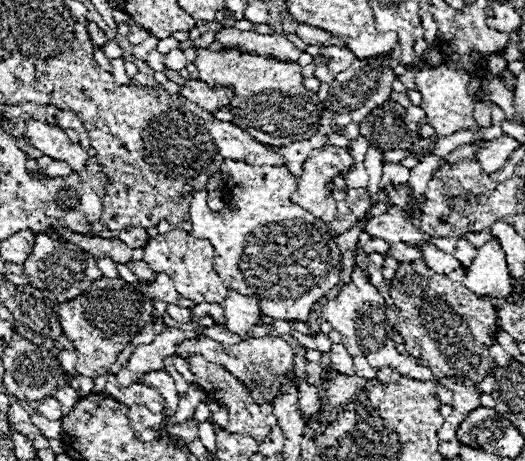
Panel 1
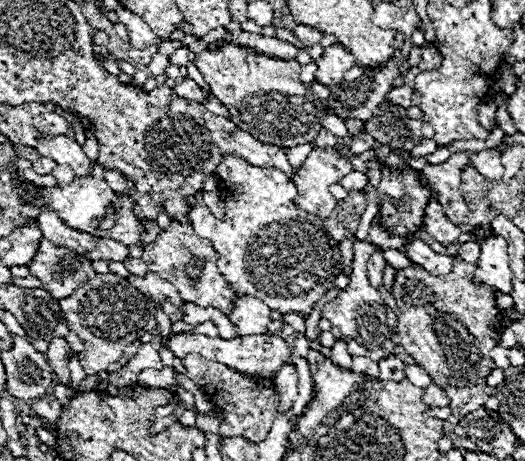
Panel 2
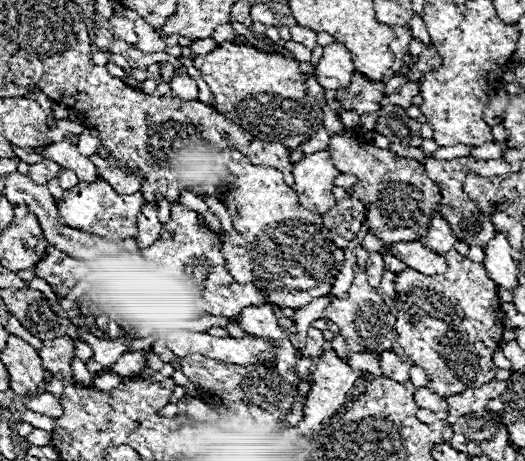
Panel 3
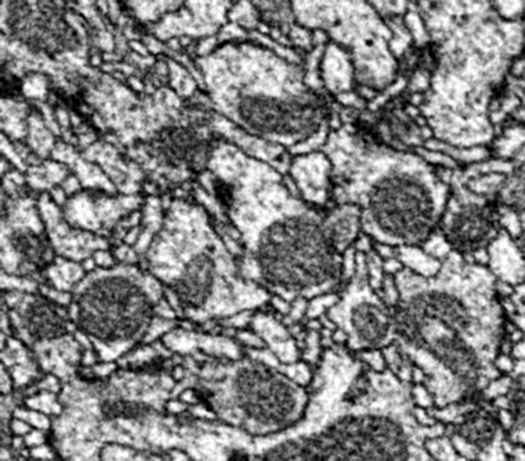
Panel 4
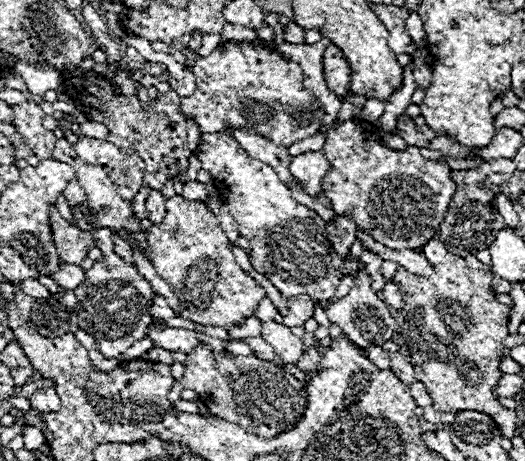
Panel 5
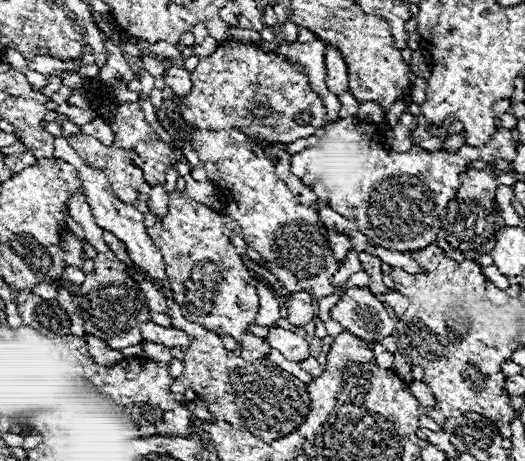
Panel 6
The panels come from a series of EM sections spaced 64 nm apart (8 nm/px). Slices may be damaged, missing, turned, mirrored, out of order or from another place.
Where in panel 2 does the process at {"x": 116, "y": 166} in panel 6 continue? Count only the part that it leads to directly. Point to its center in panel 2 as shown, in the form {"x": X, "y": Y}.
{"x": 116, "y": 181}

